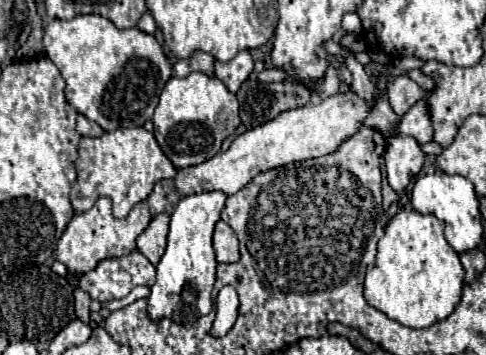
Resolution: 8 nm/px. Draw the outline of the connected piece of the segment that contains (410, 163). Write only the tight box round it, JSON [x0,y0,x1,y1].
[384,137,424,191]

